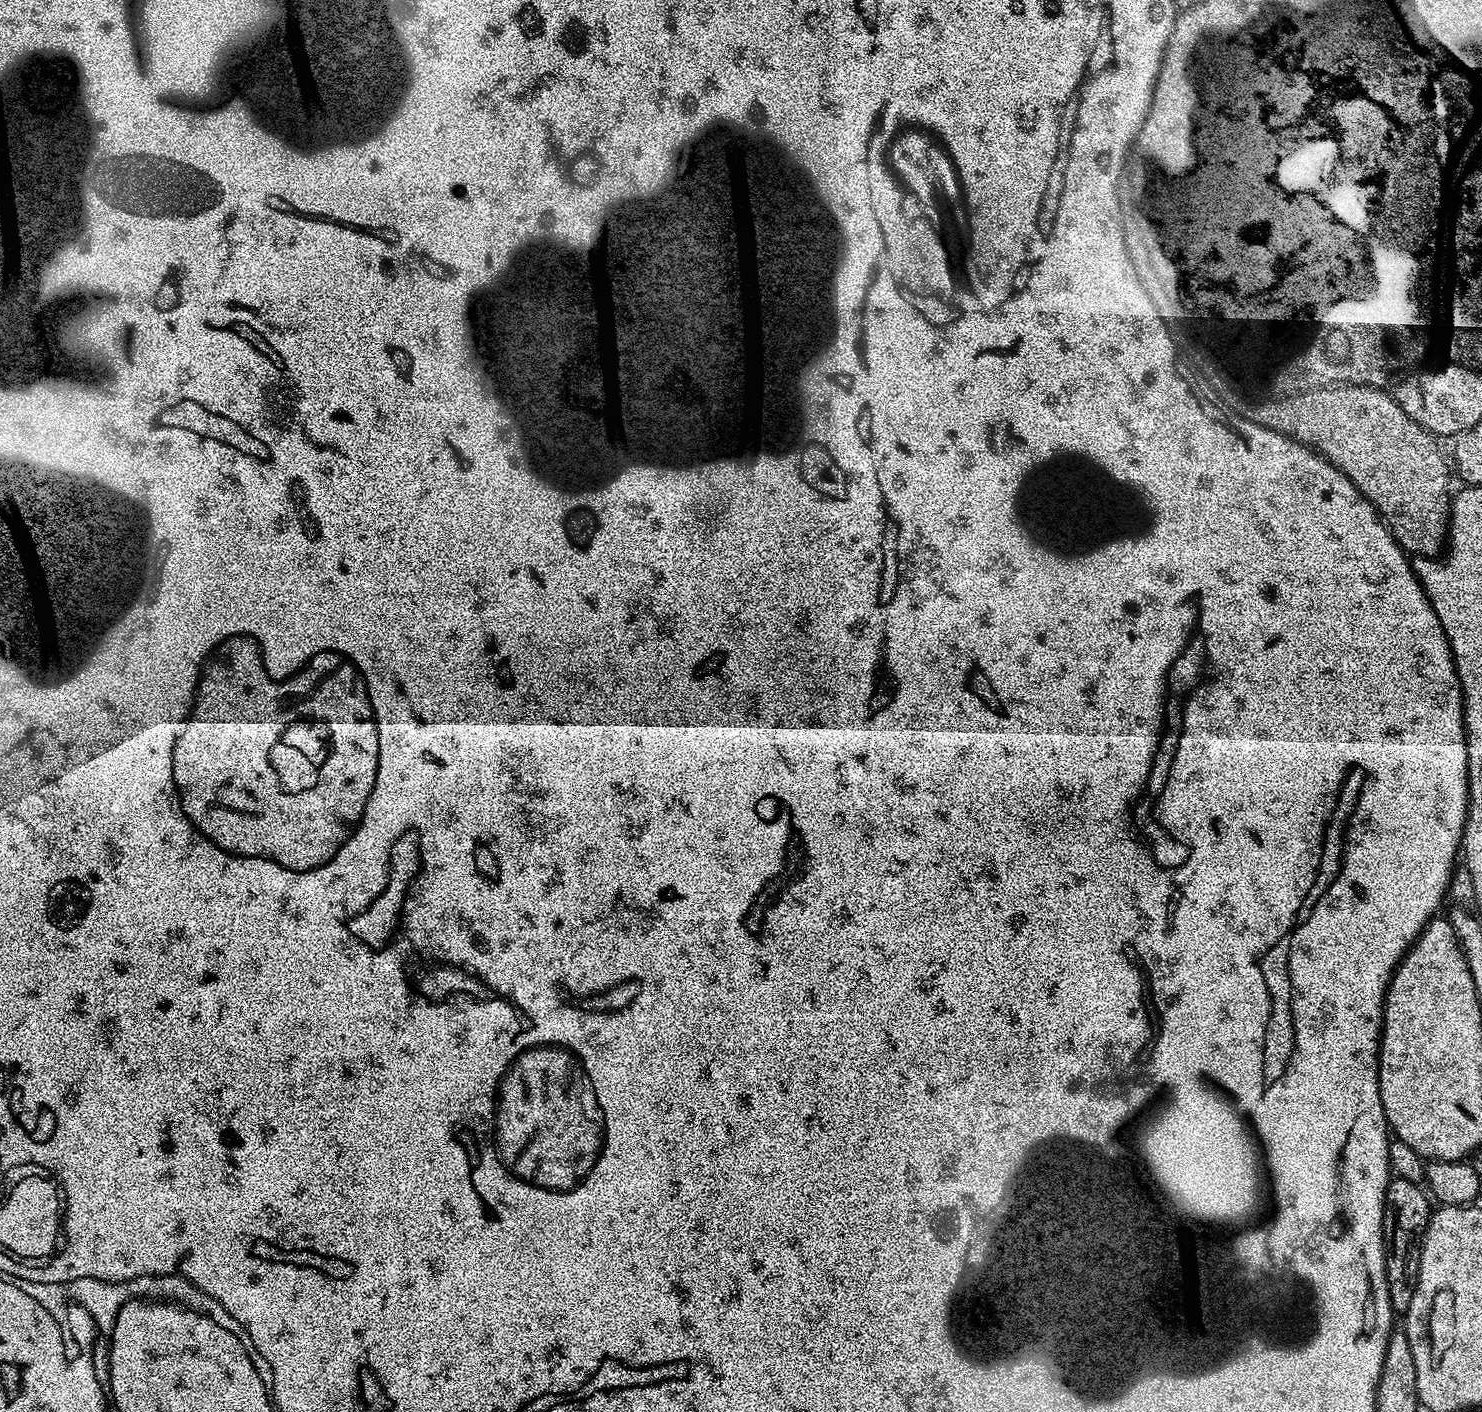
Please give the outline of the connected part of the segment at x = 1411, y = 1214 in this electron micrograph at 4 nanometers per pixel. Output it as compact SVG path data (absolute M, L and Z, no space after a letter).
M1392 1178L1389 1179L1388 1189L1384 1195L1384 1273L1392 1311L1396 1314L1407 1312L1410 1298L1414 1298L1422 1242L1426 1234L1426 1226L1434 1211L1429 1193L1419 1183L1417 1184L1412 1180Z

